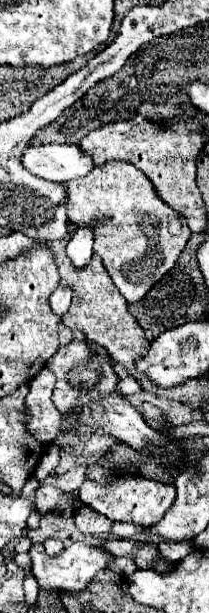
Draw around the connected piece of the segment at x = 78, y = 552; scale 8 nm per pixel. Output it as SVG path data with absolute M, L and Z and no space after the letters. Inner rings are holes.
M78 541L70 545L58 556L49 556L49 570L45 570L45 550L43 544L34 544L29 550L31 556L31 574L35 576L37 584L45 592L81 592L87 584L95 578L95 574L109 566L111 554L103 552L101 548ZM63 558L63 560L61 560Z

